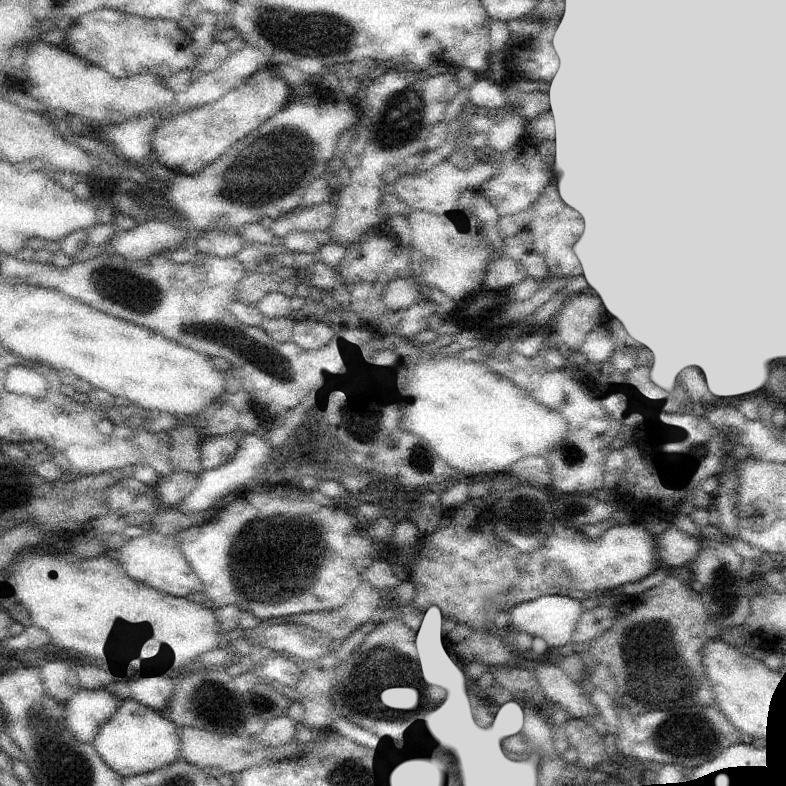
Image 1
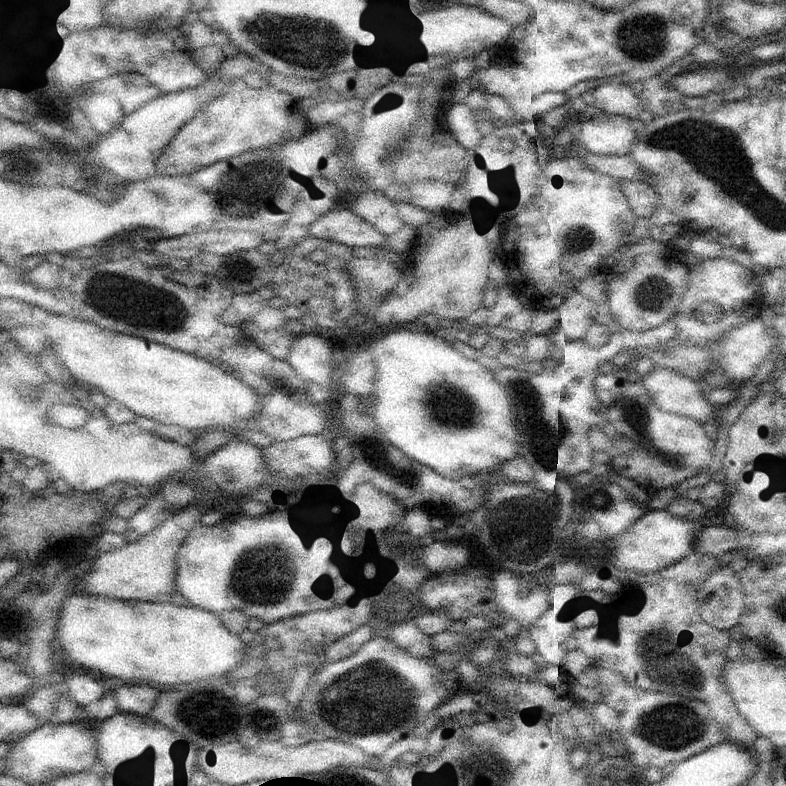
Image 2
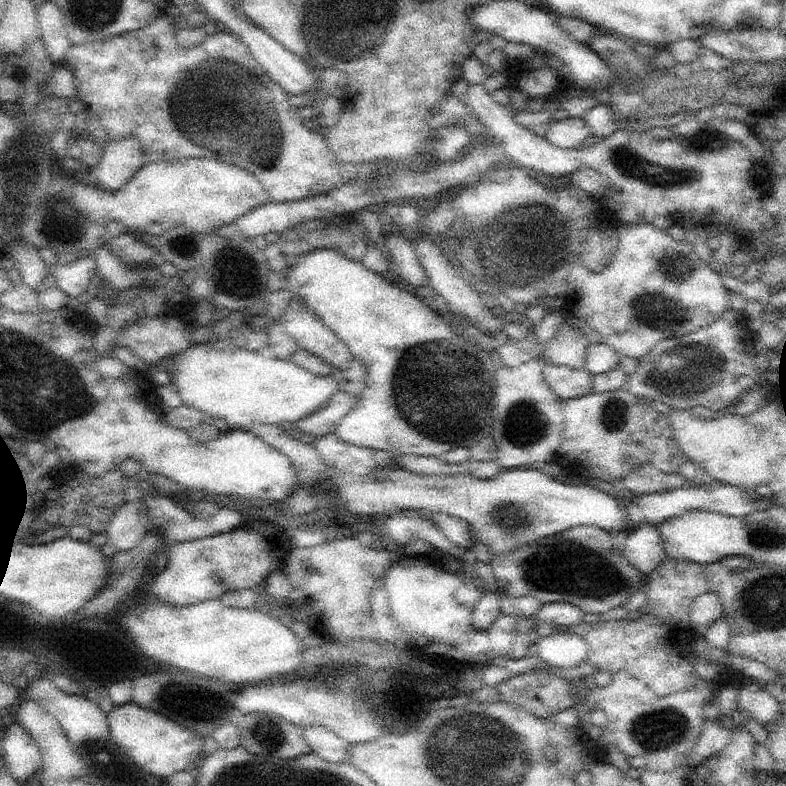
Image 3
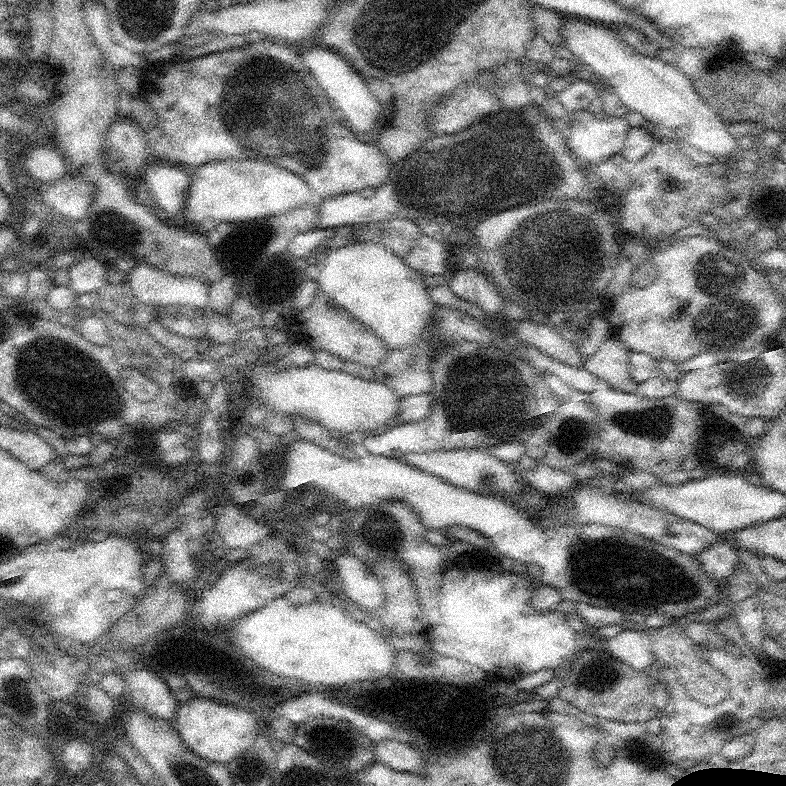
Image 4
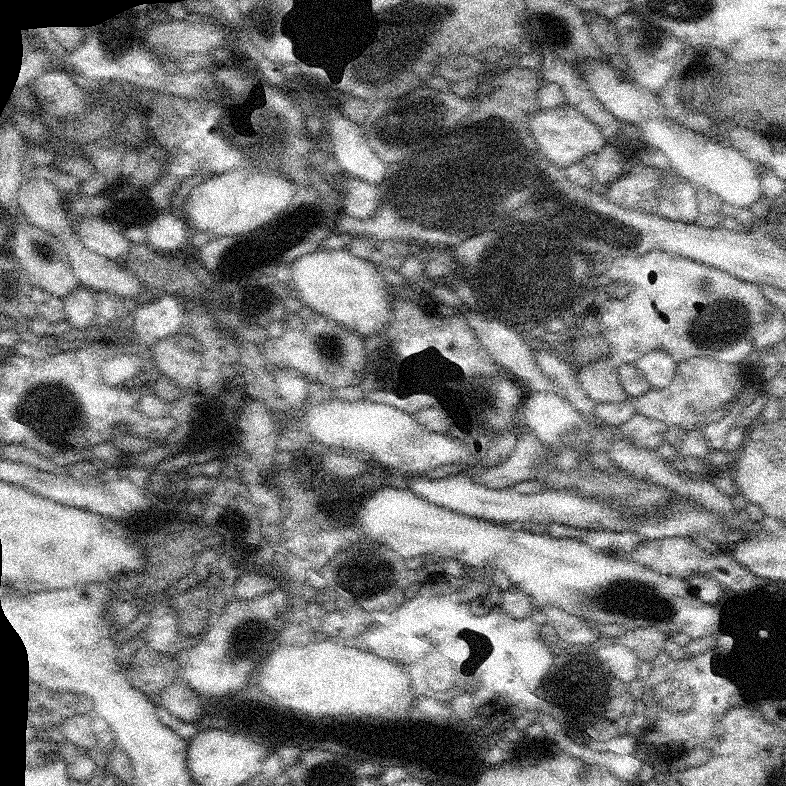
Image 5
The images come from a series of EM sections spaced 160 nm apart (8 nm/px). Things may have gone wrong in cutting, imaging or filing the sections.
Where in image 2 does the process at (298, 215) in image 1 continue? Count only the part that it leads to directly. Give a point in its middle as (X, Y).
(342, 226)

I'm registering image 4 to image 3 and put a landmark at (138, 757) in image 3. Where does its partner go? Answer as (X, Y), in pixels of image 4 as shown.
(195, 755)

